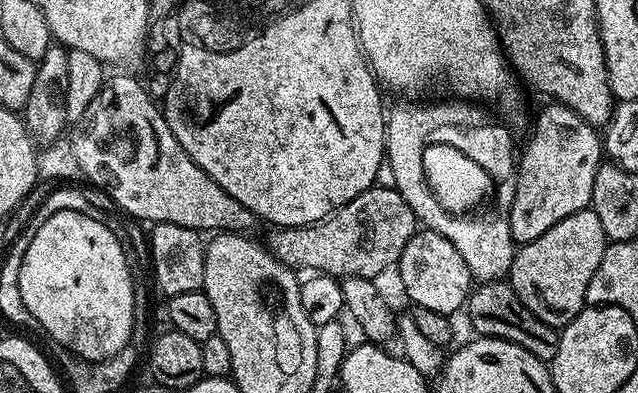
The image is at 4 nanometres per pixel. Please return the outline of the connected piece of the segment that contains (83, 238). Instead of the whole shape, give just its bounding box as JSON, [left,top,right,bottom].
[19,211,137,361]

